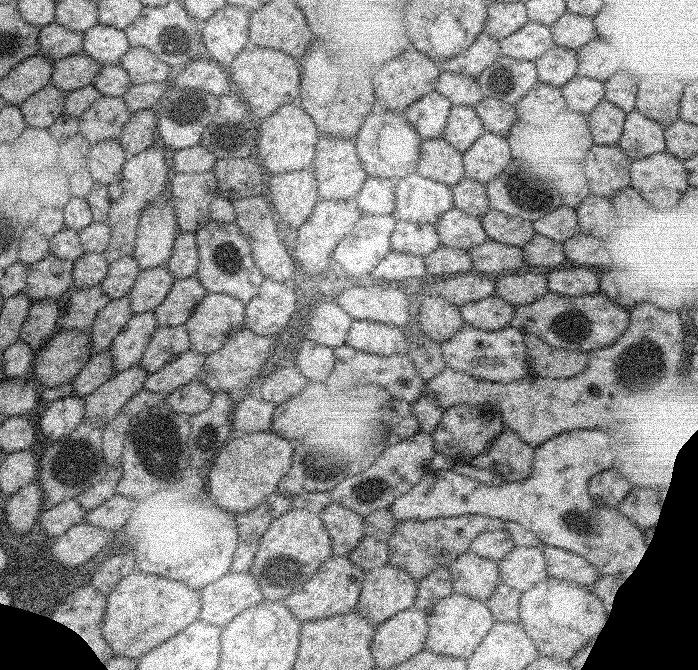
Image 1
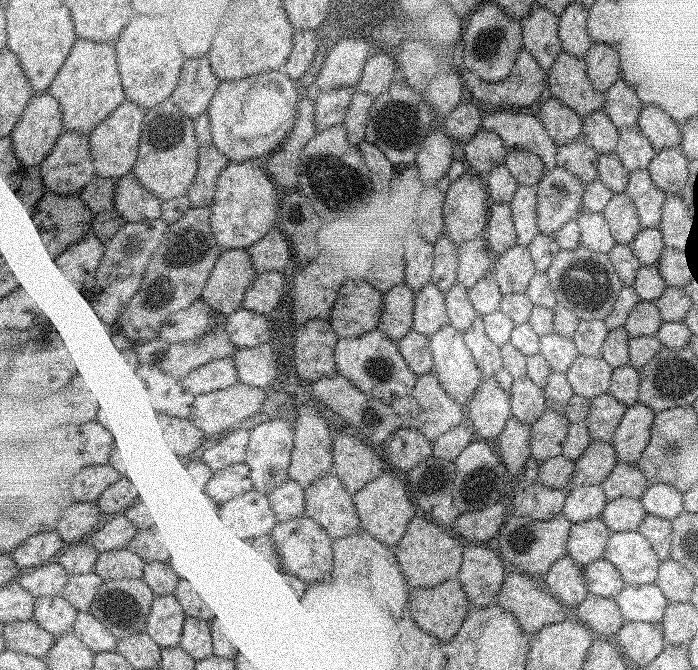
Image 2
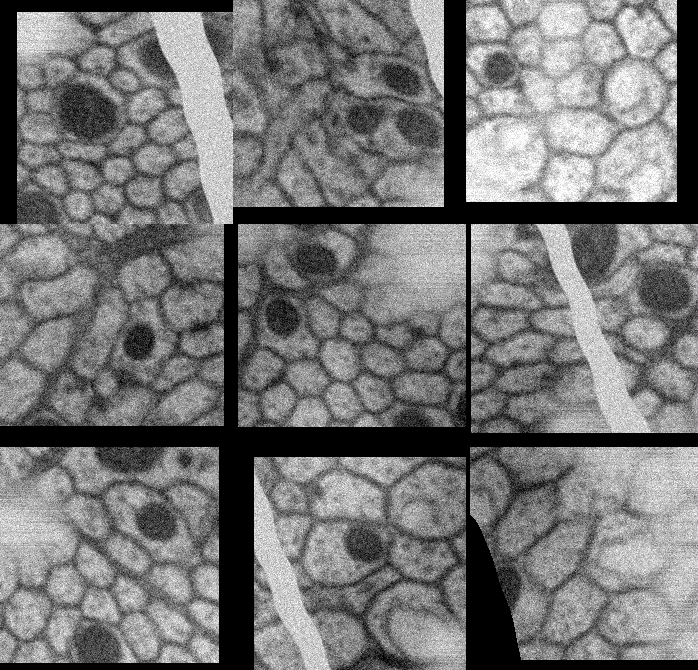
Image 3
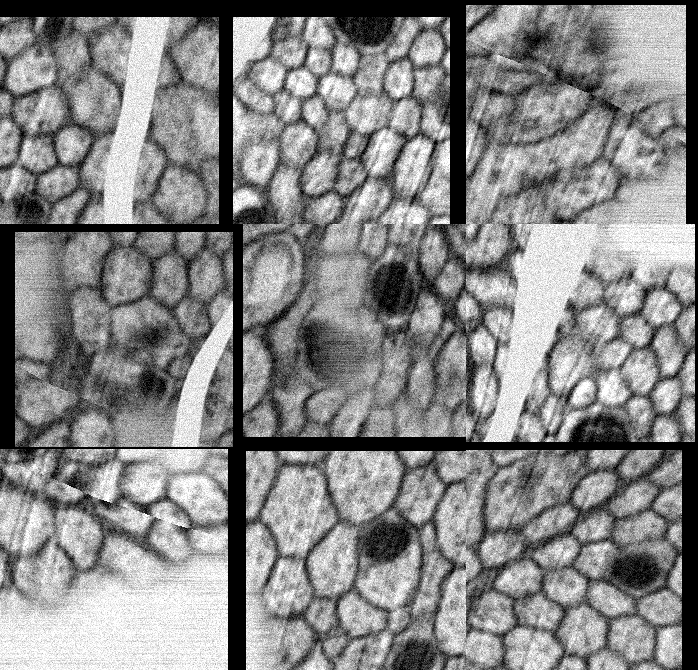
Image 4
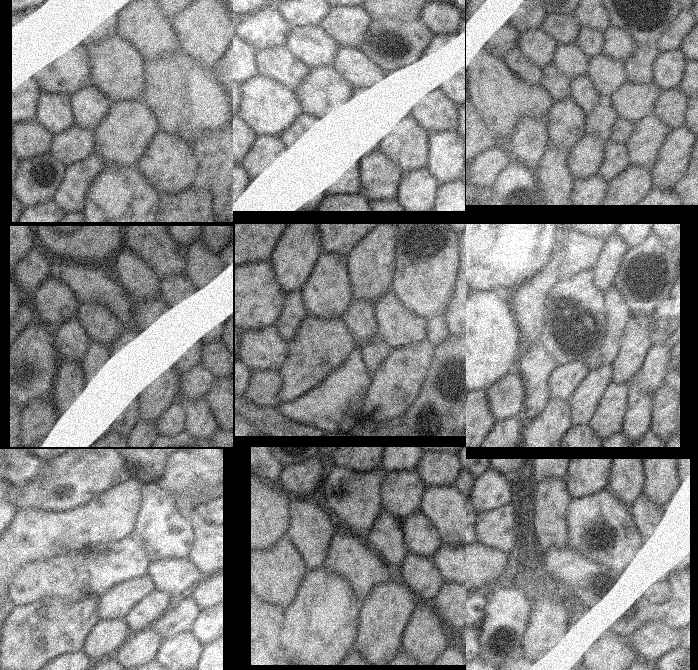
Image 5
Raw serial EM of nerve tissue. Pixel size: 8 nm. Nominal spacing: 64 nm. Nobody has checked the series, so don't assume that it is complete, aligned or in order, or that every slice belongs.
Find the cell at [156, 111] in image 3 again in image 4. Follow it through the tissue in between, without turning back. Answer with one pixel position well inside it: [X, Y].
[611, 391]

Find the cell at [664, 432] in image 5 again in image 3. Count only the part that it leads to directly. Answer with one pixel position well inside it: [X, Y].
[522, 381]

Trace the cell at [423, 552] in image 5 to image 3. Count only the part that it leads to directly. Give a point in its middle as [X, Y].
[277, 400]

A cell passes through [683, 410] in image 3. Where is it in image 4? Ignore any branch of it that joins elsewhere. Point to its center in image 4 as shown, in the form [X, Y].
[503, 325]

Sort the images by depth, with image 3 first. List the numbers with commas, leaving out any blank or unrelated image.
3, 1, 2, 4, 5

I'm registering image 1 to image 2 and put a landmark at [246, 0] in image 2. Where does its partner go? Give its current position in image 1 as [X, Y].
[133, 648]

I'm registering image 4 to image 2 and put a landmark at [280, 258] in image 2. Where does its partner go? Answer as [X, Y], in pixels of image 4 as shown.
[269, 427]

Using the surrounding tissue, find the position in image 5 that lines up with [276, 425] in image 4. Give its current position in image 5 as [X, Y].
[524, 398]

